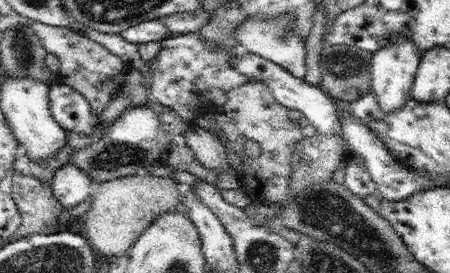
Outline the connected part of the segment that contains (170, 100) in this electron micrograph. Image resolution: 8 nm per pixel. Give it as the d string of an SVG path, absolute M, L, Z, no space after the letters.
M199 32L165 37L161 43L162 48L156 58L157 61L153 64L149 63L152 73L149 98L157 100L161 105L171 107L181 119L189 123L189 126L195 124L193 109L189 108L189 105L198 107L199 95L203 95L204 91L213 87L227 91L250 81L230 62L231 50L235 50L235 47L214 50L207 42L204 42Z

